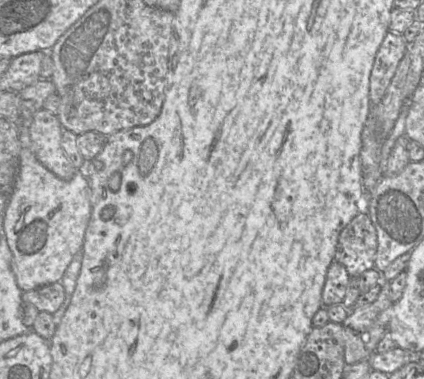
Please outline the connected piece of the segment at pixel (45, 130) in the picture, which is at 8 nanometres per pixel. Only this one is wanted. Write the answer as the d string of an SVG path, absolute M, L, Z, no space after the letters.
M41 109L30 122L31 147L39 162L62 180L71 180L78 171L62 147L64 128L58 116Z

